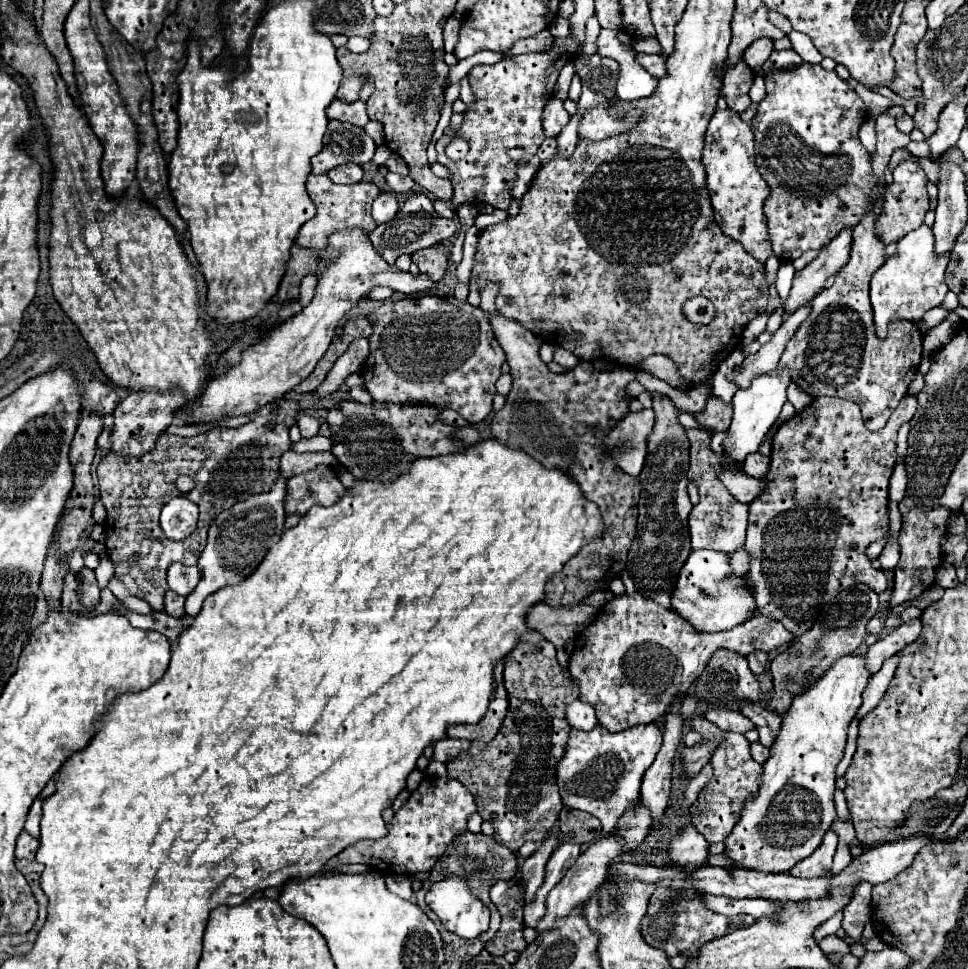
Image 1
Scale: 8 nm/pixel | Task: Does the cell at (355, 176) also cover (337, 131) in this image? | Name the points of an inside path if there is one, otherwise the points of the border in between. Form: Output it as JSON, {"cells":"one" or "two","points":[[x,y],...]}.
{"cells":"two","points":[[327,174],[328,172],[330,172],[331,169],[334,169],[336,166],[339,166],[340,164],[354,163],[359,164],[362,167]]}

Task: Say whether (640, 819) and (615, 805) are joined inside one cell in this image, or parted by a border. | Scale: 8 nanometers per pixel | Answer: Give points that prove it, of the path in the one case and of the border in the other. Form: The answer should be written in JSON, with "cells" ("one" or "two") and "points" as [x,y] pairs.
{"cells":"two","points":[[604,834],[614,835],[617,833],[618,820],[631,807],[634,807],[639,799]]}

